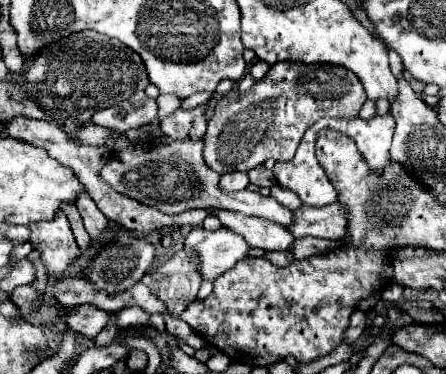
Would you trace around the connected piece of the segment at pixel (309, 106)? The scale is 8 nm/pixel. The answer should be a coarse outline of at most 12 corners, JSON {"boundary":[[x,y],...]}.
{"boundary":[[279,61],[223,95],[205,161],[223,175],[291,161],[365,91],[339,65]]}

